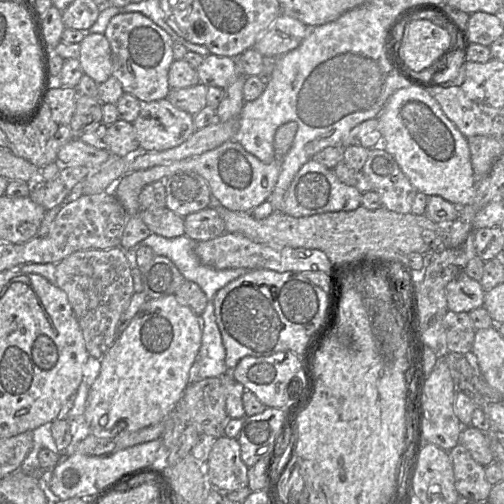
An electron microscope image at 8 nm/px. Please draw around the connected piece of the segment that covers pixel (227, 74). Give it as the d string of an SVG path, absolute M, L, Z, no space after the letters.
M214 54L204 57L202 64L196 70L200 84L222 89L242 75L237 59Z

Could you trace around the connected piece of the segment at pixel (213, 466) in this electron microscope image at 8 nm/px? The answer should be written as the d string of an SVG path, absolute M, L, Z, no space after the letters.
M218 438L204 467L209 484L221 493L248 487L249 468L242 461L237 438Z

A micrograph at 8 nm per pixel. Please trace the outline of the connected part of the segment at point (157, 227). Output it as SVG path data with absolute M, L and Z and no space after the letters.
M167 207L141 209L137 215L153 234L166 238L185 235L184 218Z

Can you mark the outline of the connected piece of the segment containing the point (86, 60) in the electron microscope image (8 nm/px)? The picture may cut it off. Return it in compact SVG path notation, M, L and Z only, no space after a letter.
M86 33L80 42L79 61L86 75L97 84L112 76L112 51L104 34Z

